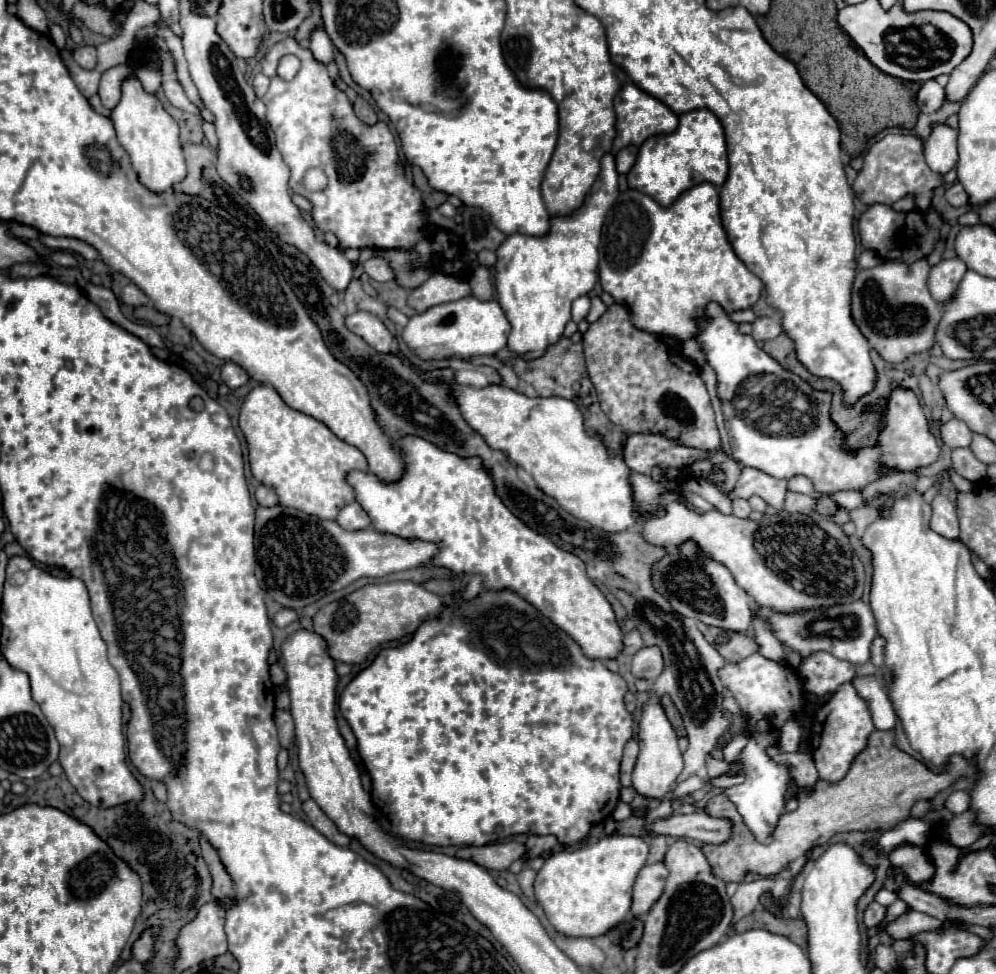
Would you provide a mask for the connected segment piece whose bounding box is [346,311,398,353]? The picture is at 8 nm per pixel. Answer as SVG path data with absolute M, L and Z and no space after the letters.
M358 311L354 315L346 315L346 327L360 335L370 347L380 353L398 353L398 343L394 335L384 327L384 323L366 311Z

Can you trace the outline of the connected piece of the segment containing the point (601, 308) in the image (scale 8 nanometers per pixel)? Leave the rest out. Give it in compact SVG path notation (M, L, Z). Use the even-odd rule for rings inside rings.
M592 297L592 307L590 307L590 313L588 313L588 323L594 323L594 321L598 321L602 315L604 315L604 311L606 311L608 307L602 303L602 299L600 297Z

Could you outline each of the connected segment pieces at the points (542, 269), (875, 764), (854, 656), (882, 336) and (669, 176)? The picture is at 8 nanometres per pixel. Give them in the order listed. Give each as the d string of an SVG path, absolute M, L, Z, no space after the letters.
M606 153L600 159L600 167L600 177L606 179L606 187L598 193L592 193L574 215L554 217L546 237L528 237L518 233L508 235L496 251L498 263L494 269L498 303L502 305L512 325L508 349L524 361L542 357L550 345L562 339L564 327L572 319L572 301L586 295L598 279L596 269L600 229L618 193L618 171L614 155Z
M874 731L868 739L868 747L856 757L848 775L832 785L818 779L816 789L812 793L798 793L798 809L792 813L784 813L778 819L778 825L772 835L772 843L764 845L748 831L740 827L738 817L732 815L730 809L708 809L704 807L706 815L712 817L728 817L732 819L732 837L720 845L704 845L702 851L712 867L712 873L730 883L730 881L744 881L746 873L756 873L760 877L778 875L788 863L806 855L812 847L824 845L832 835L856 829L882 829L888 831L896 827L910 815L910 809L916 801L932 799L938 791L946 789L958 777L968 777L974 773L972 763L964 761L962 757L952 757L950 763L942 769L940 775L926 769L920 761L912 759L910 755L902 753L894 747L894 731Z
M854 601L846 605L836 605L830 609L818 609L818 611L796 613L796 615L770 613L768 619L776 633L776 639L796 649L802 655L802 659L806 659L810 653L826 651L854 665L870 661L870 645L876 637L876 621L870 607L864 601Z
M896 259L882 261L872 269L862 269L856 273L852 287L852 317L862 335L888 363L900 363L912 353L928 351L934 343L942 307L928 293L928 271L930 265L926 259L918 259L910 265Z
M694 109L678 117L678 127L666 135L654 135L640 147L638 159L628 173L628 185L644 191L662 205L670 205L682 191L710 181L720 187L728 177L728 153L724 129L710 109Z

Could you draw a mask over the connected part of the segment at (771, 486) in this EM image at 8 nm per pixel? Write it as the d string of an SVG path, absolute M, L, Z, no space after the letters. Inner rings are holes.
M742 467L742 475L738 479L738 485L734 489L734 493L730 495L730 499L742 497L742 499L750 499L752 495L762 497L768 505L782 509L784 507L784 495L786 495L786 479L776 479L764 471L752 469L752 467Z

